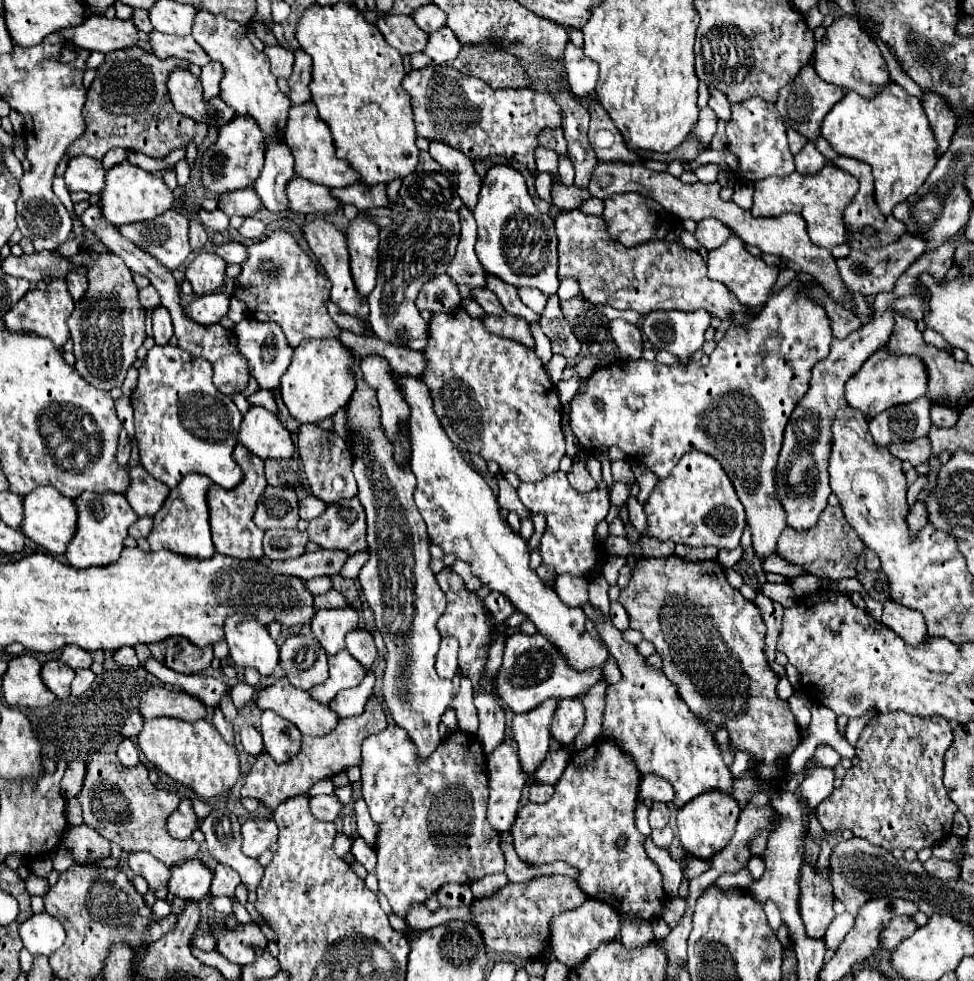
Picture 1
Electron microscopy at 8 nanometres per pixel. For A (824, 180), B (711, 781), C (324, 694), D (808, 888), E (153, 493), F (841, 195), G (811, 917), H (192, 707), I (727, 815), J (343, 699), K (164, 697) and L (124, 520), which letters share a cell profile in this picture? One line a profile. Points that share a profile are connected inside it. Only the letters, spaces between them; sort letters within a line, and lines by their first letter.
A F
B
C
D G
E
H K
I
J
L

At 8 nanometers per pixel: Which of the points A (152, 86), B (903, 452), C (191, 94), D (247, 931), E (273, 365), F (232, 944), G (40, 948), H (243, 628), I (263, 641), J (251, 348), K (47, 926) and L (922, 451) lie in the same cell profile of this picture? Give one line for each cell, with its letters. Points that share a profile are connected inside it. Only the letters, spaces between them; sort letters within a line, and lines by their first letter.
A
B L
C
D F
E J
G K
H I

